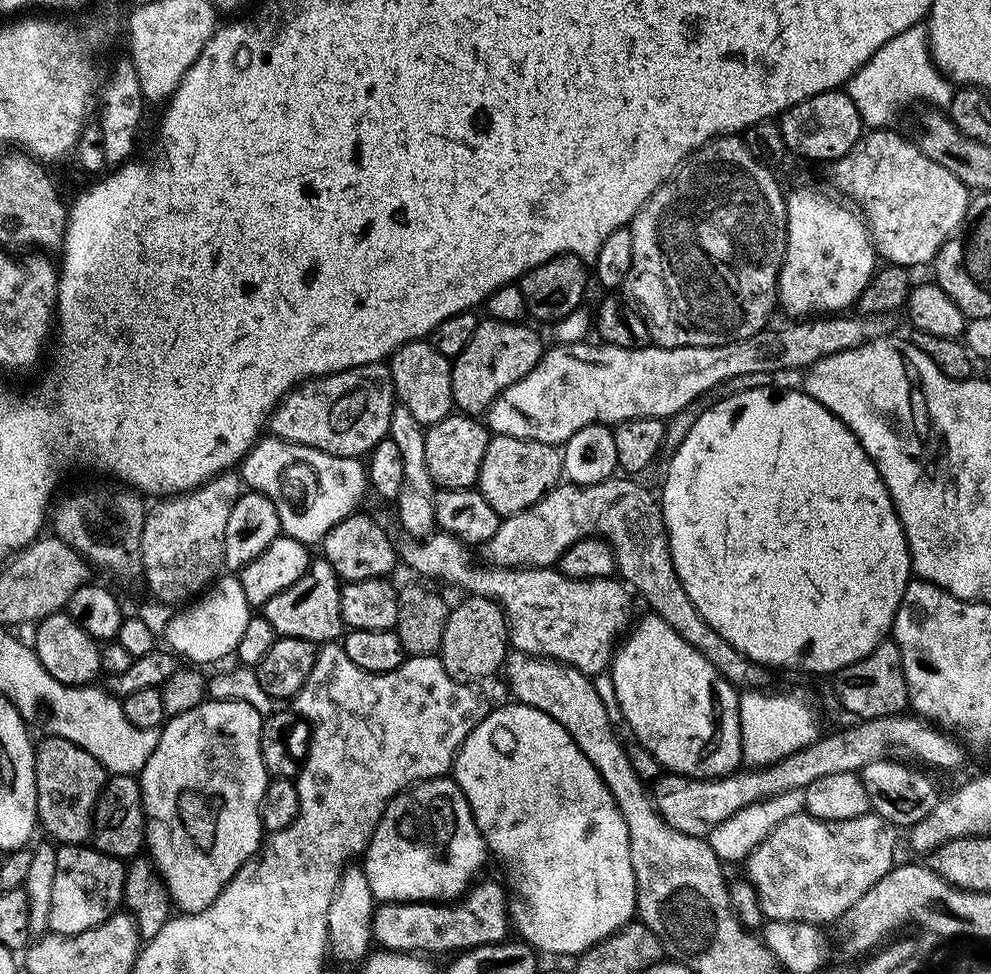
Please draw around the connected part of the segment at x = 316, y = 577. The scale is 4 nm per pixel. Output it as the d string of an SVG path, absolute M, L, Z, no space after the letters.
M323 558L313 559L306 574L302 574L294 586L286 586L282 594L274 594L270 602L263 604L262 615L270 626L274 626L277 637L306 638L317 646L339 641L346 632L340 601L341 587L341 578L332 563Z

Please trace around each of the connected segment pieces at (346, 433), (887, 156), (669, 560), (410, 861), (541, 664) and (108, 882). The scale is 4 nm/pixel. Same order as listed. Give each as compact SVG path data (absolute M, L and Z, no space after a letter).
M376 361L362 366L348 368L329 376L317 377L297 385L276 405L269 416L269 433L292 444L310 446L335 457L359 459L372 451L378 441L388 436L390 418L396 405L394 383L387 363Z
M868 130L842 158L831 161L835 191L843 194L862 213L868 225L868 235L876 245L877 253L889 265L931 265L937 252L964 223L970 190L946 166L938 166L911 139L899 136L893 130Z
M611 478L598 482L596 485L578 485L571 482L557 484L538 502L534 502L534 506L501 519L494 538L490 538L482 545L482 552L485 556L483 559L493 567L551 568L559 565L562 554L566 554L566 550L570 550L570 546L574 546L574 542L598 536L612 548L619 579L633 593L641 592L644 595L645 602L652 607L649 609L655 616L665 620L683 640L690 642L690 646L694 646L694 650L698 650L711 664L717 666L743 665L745 663L744 655L738 650L734 650L734 646L730 646L730 642L726 642L726 638L722 638L722 634L718 634L718 630L714 630L714 626L710 626L710 622L706 622L706 618L702 618L702 614L698 614L694 602L690 602L690 594L686 594L686 586L682 586L682 582L674 570L674 558L670 554L668 531L659 499L654 492L652 496L650 489L643 488L636 481L639 479L618 479Z
M437 778L421 780L389 802L364 851L362 867L376 902L422 904L463 896L489 856L455 779Z
M509 651L508 659L502 667L502 675L508 679L511 699L517 704L525 704L534 710L542 710L562 730L574 738L578 750L586 754L590 766L598 770L602 782L610 790L630 838L630 854L636 852L704 852L708 842L705 837L682 834L664 821L664 815L656 807L649 785L634 774L630 758L626 754L622 740L612 733L612 720L608 717L608 708L595 688L593 677L587 676L569 664L560 664L557 660L545 660L542 656L531 656L525 652Z
M91 846L57 847L58 866L50 897L49 929L57 936L77 936L110 918L124 899L125 861L102 854Z

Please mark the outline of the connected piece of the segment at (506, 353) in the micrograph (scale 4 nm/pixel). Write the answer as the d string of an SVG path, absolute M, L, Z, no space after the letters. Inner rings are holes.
M491 318L481 319L478 330L474 330L474 338L470 338L470 346L462 350L462 354L455 357L452 364L452 390L453 405L464 414L480 414L490 407L514 382L526 378L530 370L534 370L536 363L546 351L546 344L540 341L540 336L532 328L527 328L527 323L511 324Z

